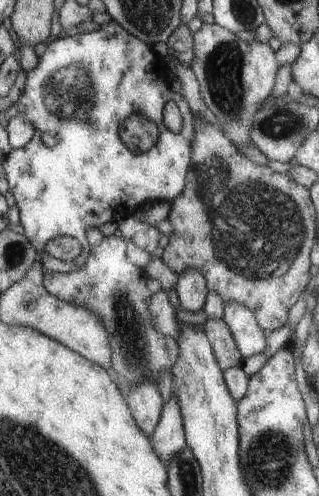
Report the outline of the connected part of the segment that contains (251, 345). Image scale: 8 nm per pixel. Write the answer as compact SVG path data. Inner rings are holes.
M239 301L226 302L222 319L228 324L243 359L265 349L267 334L249 307Z

